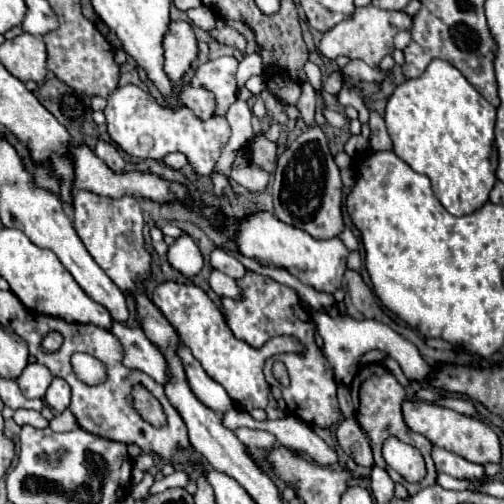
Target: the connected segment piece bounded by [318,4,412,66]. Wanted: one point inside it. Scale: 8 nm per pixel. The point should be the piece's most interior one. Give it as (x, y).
(368, 35)

